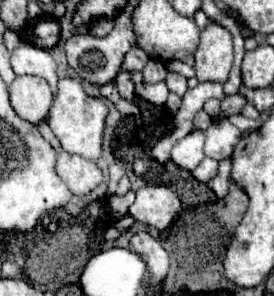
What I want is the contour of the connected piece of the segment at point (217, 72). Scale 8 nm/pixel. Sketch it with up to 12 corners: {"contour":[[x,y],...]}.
{"contour":[[210,23],[194,63],[196,79],[226,83],[232,35]]}

